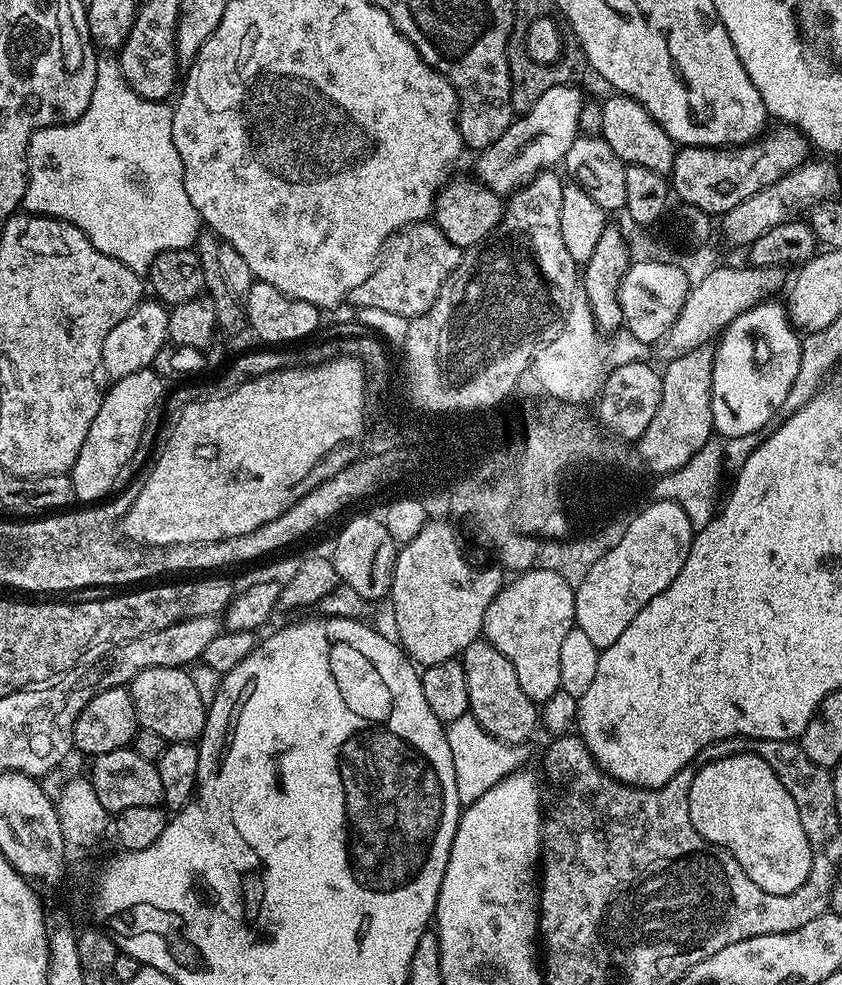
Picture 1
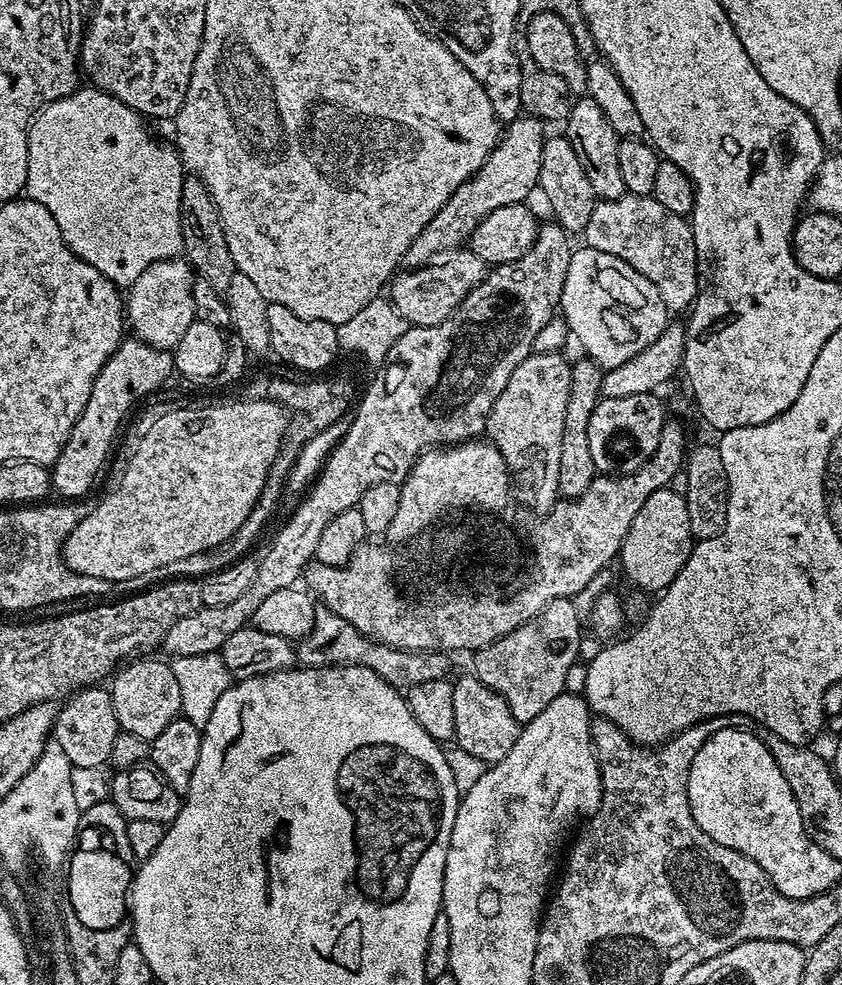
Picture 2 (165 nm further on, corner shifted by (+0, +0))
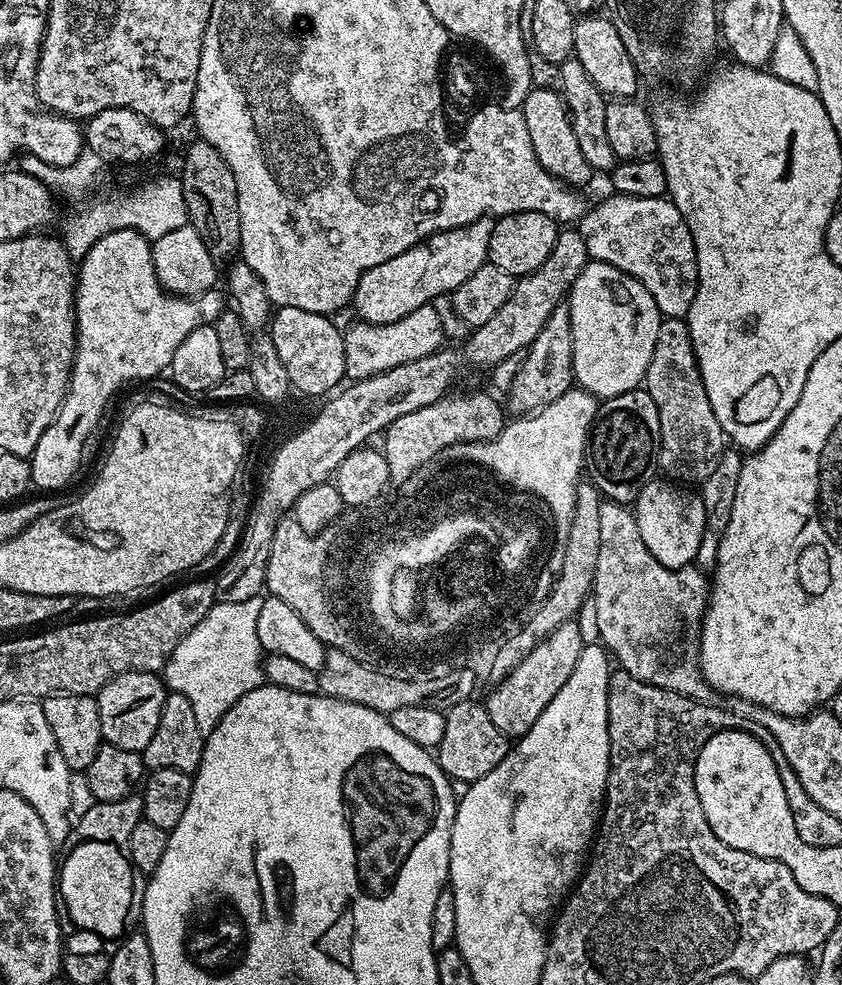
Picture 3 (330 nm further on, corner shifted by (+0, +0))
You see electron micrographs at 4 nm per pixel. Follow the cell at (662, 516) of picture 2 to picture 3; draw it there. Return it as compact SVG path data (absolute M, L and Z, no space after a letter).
M654 478L634 501L634 515L646 550L650 550L662 566L687 568L695 561L706 530L706 506L699 494L667 478Z

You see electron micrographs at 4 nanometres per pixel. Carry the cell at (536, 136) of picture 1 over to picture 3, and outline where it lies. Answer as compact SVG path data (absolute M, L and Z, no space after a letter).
M483 216L466 226L436 232L398 254L398 258L390 258L390 262L366 270L354 297L354 309L360 315L357 317L365 324L397 322L420 306L431 304L438 295L451 294L466 282L466 278L470 278L470 274L474 274L474 270L488 263L493 223L493 217Z

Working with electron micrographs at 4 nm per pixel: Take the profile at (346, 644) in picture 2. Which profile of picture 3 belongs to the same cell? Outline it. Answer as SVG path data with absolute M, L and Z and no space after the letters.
M328 648L324 665L321 666L318 675L320 692L323 695L346 702L358 702L358 706L370 706L370 710L378 710L385 714L399 710L402 706L418 706L428 701L433 708L447 710L458 702L473 699L472 691L476 688L476 672L472 666L456 668L445 677L433 680L399 680L364 665L350 654L336 648Z

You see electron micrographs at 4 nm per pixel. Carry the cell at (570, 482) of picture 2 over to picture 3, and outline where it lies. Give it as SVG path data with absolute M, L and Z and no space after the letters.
M581 479L576 485L576 497L574 498L574 518L570 522L570 530L567 533L566 556L562 560L561 573L557 580L552 582L552 589L548 592L548 597L536 610L536 613L526 622L526 626L519 630L513 637L506 637L495 645L496 653L492 656L492 665L488 668L488 676L492 679L493 685L501 684L542 642L555 628L562 626L562 622L576 620L579 617L580 607L589 603L592 594L592 583L594 582L594 570L598 566L598 546L602 546L602 525L598 522L598 510L602 503L600 491L591 479Z

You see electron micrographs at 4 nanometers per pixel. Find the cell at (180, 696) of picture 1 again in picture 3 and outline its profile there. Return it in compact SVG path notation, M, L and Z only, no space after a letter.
M127 672L109 680L95 695L98 722L102 722L103 743L118 746L118 750L143 754L146 746L150 746L150 738L154 738L154 730L158 730L165 695L165 683L154 672Z

